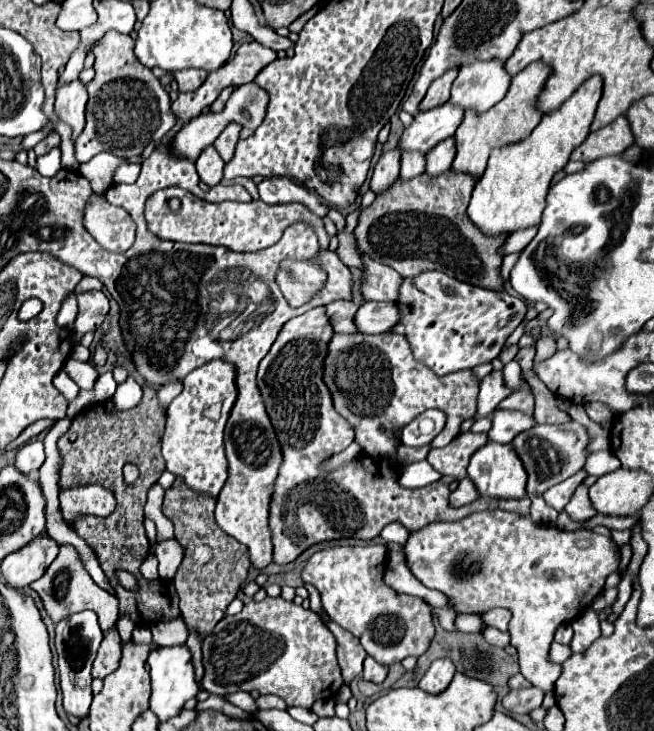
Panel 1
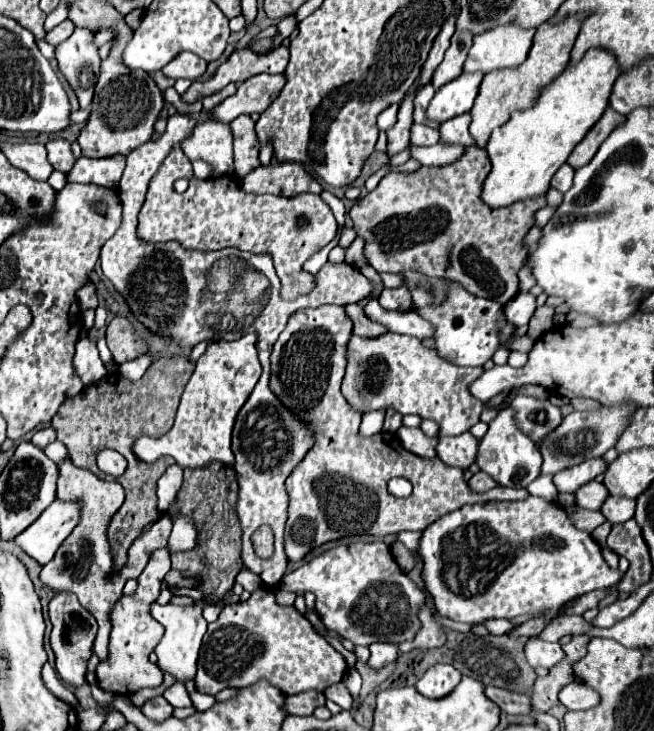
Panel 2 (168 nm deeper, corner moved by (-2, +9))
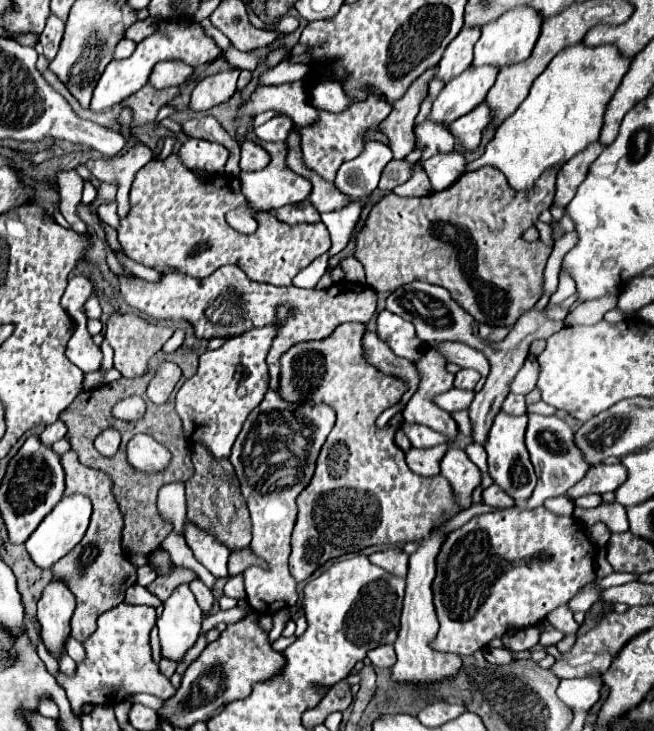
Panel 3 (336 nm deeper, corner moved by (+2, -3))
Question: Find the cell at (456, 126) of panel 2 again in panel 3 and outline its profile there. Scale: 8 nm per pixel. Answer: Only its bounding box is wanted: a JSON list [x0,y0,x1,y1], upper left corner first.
[449,104,491,152]

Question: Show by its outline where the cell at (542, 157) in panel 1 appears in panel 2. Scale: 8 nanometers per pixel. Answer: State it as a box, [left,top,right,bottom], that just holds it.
[483,48,621,208]

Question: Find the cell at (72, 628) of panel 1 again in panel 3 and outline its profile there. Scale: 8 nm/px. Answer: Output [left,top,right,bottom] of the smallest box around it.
[37,580,75,660]

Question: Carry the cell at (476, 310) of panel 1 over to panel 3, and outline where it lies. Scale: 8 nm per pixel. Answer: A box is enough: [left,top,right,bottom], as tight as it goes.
[455,368,479,390]

